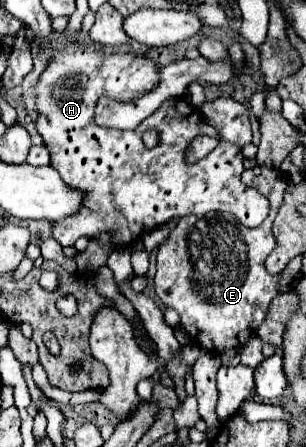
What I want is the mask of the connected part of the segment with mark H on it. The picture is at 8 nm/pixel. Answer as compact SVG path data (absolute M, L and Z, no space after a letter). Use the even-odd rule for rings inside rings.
M77 41L67 43L61 49L57 47L51 49L51 61L35 85L35 105L37 105L35 127L45 141L45 147L49 149L51 167L59 171L61 179L71 189L83 193L83 205L73 217L53 221L51 235L61 247L75 245L79 237L95 239L97 243L109 249L129 247L135 241L139 241L145 233L169 223L171 219L181 219L185 215L233 213L245 227L251 227L251 229L259 227L269 215L267 197L263 197L257 189L247 187L241 181L243 153L237 145L229 143L229 151L211 151L199 163L193 163L193 165L185 163L185 149L193 137L209 135L217 139L219 135L215 127L211 127L201 119L201 111L195 105L183 101L183 97L165 101L149 119L145 119L133 131L99 127L95 123L95 106L101 97L124 103L137 99L139 95L151 91L157 85L159 69L161 65L157 65L147 55L139 55L139 53L105 55L97 51L93 45L77 43ZM151 127L159 129L159 135L161 135L161 143L155 149L147 149L141 139L143 133Z

